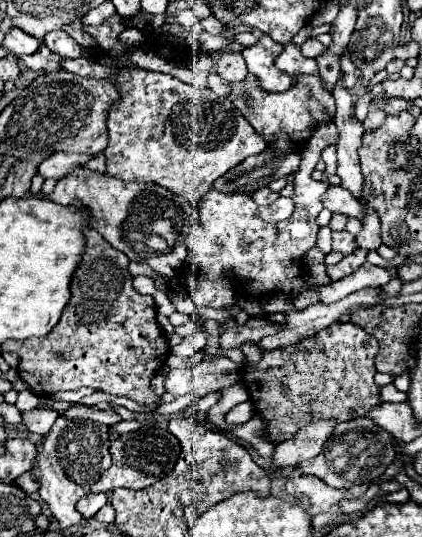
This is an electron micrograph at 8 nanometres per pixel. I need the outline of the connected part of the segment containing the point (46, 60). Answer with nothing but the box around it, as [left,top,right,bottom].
[19,45,63,73]

